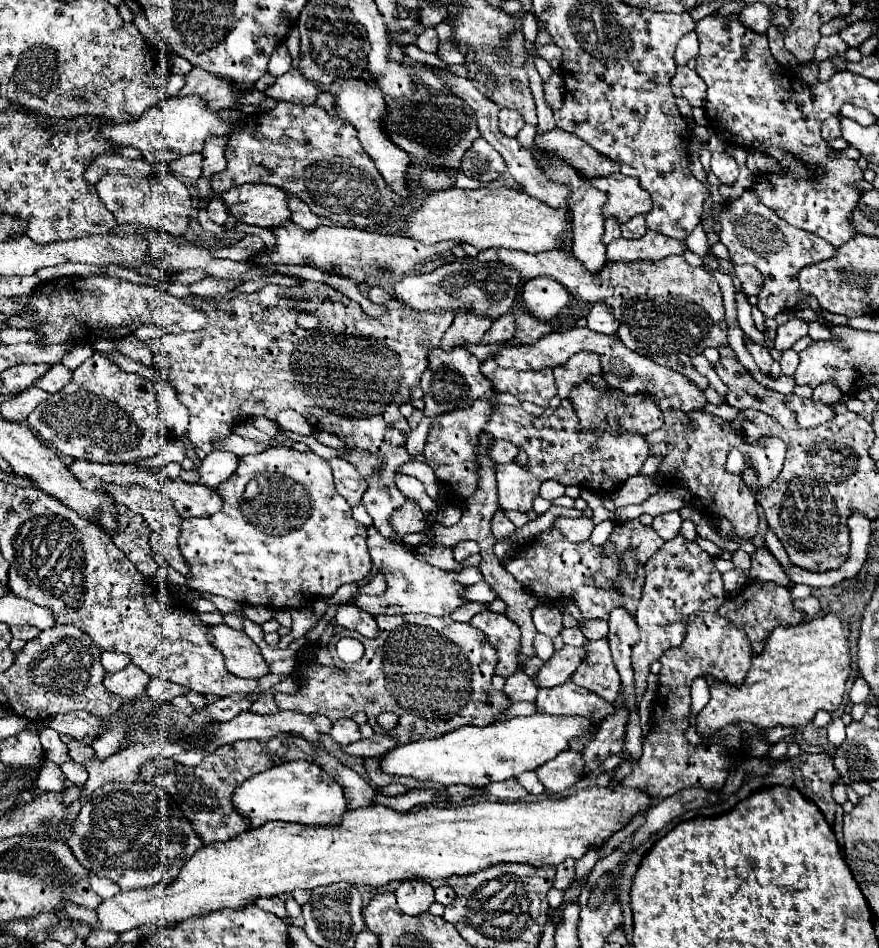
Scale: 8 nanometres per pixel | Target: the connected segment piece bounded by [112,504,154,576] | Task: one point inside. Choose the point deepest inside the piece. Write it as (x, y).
(133, 539)

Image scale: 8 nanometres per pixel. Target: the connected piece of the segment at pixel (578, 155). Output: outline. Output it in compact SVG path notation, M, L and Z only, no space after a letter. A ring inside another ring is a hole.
M560 128L536 134L532 152L550 152L550 156L562 156L562 160L568 160L568 164L576 168L578 174L582 174L582 178L608 176L620 170L614 160L598 154L584 140L570 132L562 132Z

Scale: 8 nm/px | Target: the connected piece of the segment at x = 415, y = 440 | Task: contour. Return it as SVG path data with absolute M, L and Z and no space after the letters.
M422 418L420 420L420 424L418 424L418 428L410 432L407 441L406 441L406 449L411 456L416 456L416 454L422 454L422 450L424 450L424 444L426 444L426 436L428 436L428 432L430 432L430 418Z

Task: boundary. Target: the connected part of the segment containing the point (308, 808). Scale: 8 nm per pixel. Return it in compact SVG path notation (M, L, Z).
M308 760L282 762L258 776L244 780L234 790L232 804L236 812L242 818L246 818L250 828L258 828L268 820L330 826L338 824L338 820L342 820L342 814L346 810L346 800L342 796L340 784L332 776L328 776L320 766Z

